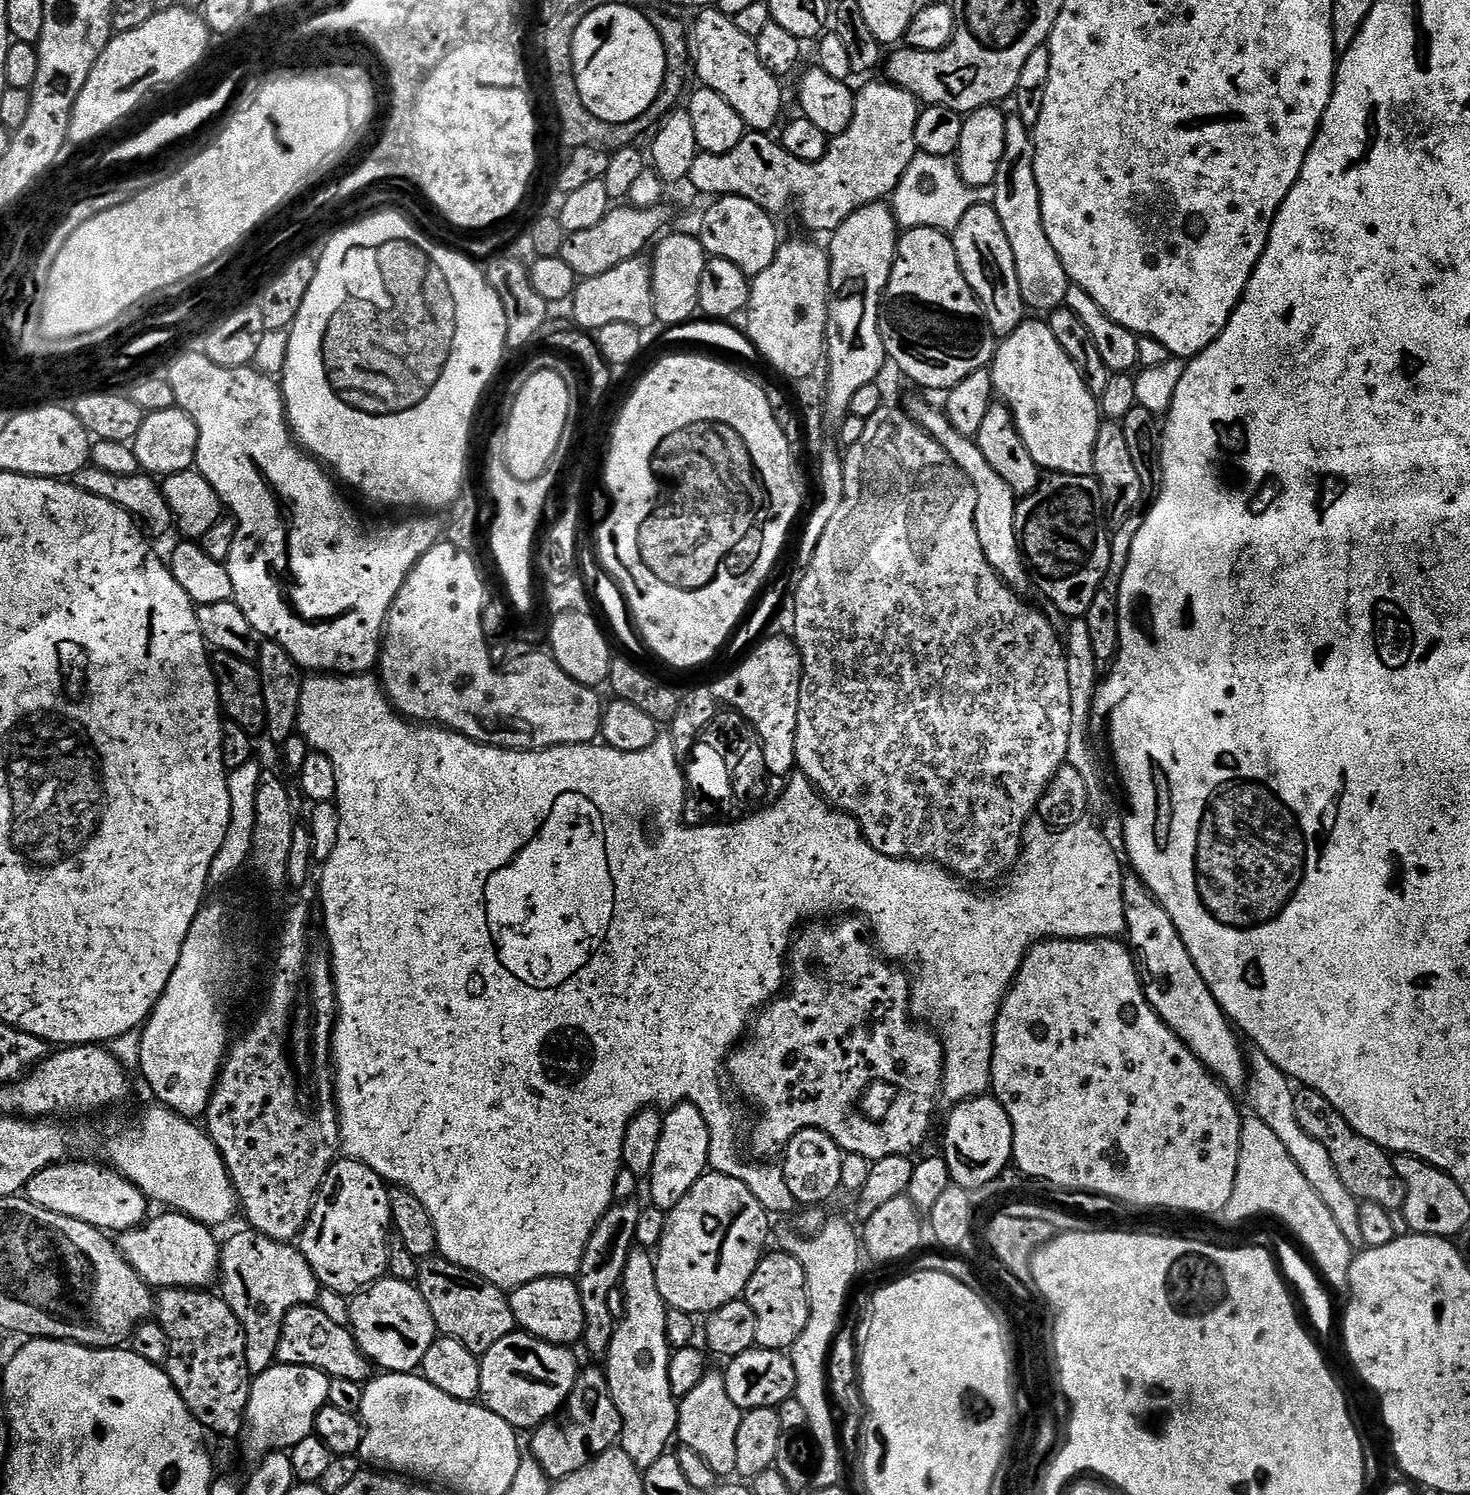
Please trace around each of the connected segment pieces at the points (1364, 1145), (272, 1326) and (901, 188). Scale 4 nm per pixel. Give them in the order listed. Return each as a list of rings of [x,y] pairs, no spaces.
[[[1300,1086],[1295,1089],[1295,1093],[1294,1114],[1298,1117],[1302,1130],[1306,1130],[1310,1138],[1318,1138],[1318,1142],[1326,1146],[1334,1161],[1334,1170],[1338,1170],[1338,1178],[1342,1178],[1346,1190],[1350,1190],[1350,1194],[1354,1194],[1361,1202],[1377,1203],[1387,1209],[1403,1209],[1406,1186],[1402,1178],[1398,1178],[1398,1170],[1394,1170],[1392,1156],[1355,1132],[1350,1122],[1346,1122],[1346,1118],[1342,1118],[1342,1114],[1338,1114],[1318,1090]]]
[[[243,1230],[236,1232],[227,1241],[223,1241],[220,1249],[220,1274],[219,1283],[224,1283],[222,1295],[224,1300],[234,1310],[238,1322],[246,1334],[246,1362],[253,1374],[265,1372],[276,1363],[278,1338],[282,1334],[282,1322],[286,1314],[295,1308],[315,1305],[320,1296],[320,1279],[314,1274],[310,1262],[300,1253],[299,1247],[282,1240],[271,1240],[260,1232]]]
[[[920,152],[906,166],[906,174],[892,191],[890,207],[896,215],[901,229],[933,228],[945,234],[956,231],[958,222],[975,204],[992,204],[996,198],[995,187],[971,188],[962,182],[962,174],[956,169],[955,159],[951,156],[935,156]]]

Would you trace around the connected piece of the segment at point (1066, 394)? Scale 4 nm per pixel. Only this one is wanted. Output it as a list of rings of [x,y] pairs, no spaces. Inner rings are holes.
[[[1040,318],[1025,319],[1014,334],[1003,337],[992,358],[990,371],[993,393],[1012,411],[1018,434],[1039,468],[1048,474],[1065,472],[1071,476],[1092,476],[1094,442],[1102,423],[1100,405],[1097,397],[1090,394],[1078,366],[1070,362],[1070,354],[1066,354],[1058,338],[1054,338],[1047,322]]]

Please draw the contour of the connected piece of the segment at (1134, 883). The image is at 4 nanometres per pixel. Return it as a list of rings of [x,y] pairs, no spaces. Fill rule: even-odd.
[[[1134,874],[1125,875],[1124,913],[1126,914],[1126,940],[1134,949],[1136,973],[1144,988],[1150,1006],[1158,1018],[1174,1030],[1174,1034],[1192,1051],[1194,1058],[1206,1066],[1225,1088],[1243,1089],[1248,1082],[1249,1061],[1240,1049],[1241,1037],[1231,1020],[1218,1006],[1210,986],[1198,974],[1194,958],[1186,950],[1170,914],[1154,898],[1154,894]]]

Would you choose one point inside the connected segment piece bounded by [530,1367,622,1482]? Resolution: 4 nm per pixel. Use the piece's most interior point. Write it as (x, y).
(591, 1424)

